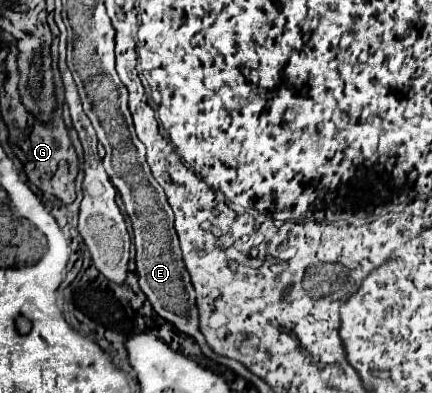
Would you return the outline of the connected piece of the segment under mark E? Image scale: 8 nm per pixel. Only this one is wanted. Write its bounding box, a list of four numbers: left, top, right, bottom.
[67,45,247,375]

